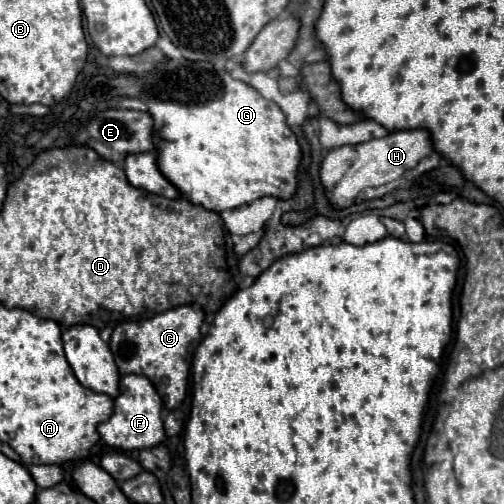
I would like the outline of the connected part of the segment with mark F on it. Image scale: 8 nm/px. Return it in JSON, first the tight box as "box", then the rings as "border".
{"box":[99,376,165,450],"border":[[[123,376],[121,378],[121,394],[115,398],[115,412],[113,416],[99,424],[99,434],[101,440],[113,448],[113,450],[145,450],[145,448],[155,448],[165,442],[165,430],[163,430],[163,420],[161,420],[161,408],[163,402],[159,394],[155,392],[153,384],[145,376]]]}

